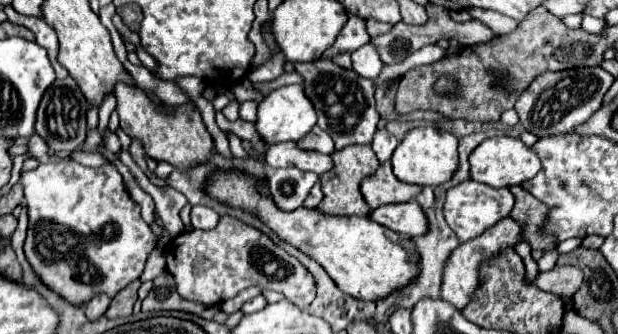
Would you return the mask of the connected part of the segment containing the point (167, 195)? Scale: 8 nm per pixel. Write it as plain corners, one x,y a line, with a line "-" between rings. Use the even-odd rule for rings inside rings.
117,128
117,136
119,136
119,140
121,140
121,146
125,148
125,150
123,150
123,148
119,150
117,160
123,162
123,164
131,170
131,174
135,176
137,184
139,184
147,194
151,194
151,198
155,200
157,214
159,214
159,218
163,220
163,228
169,232
169,236
171,236
172,239
179,236
179,234
185,230
185,228
183,228
183,222
181,222
181,218
179,218
179,212
181,212
181,208
187,204
187,198
185,198
181,192
173,190
171,186
155,186
155,184
145,176
145,172
141,172
141,168
133,162
131,154
127,152
129,144
131,144
131,138
123,132
123,128

